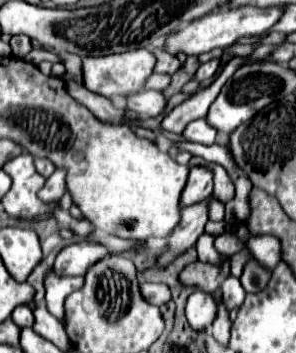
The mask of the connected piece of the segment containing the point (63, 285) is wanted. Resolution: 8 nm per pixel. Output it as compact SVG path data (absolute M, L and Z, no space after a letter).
M49 269L47 277L45 277L45 289L47 289L47 295L45 295L45 303L47 303L47 309L64 323L65 321L65 309L63 309L63 301L65 297L79 289L83 285L83 277L73 277L73 275L55 275L55 269Z

